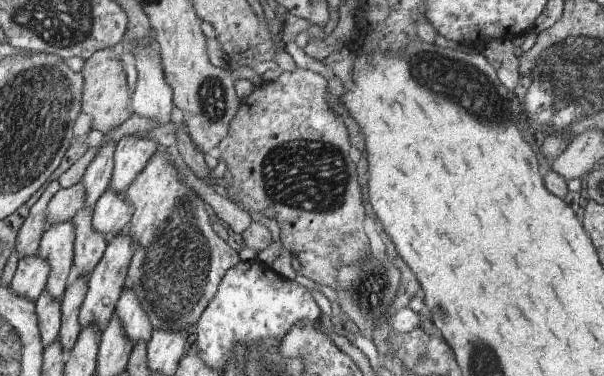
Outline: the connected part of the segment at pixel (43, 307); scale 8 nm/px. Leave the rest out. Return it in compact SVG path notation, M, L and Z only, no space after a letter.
M48 288L42 290L42 294L35 301L37 305L38 324L40 325L42 344L50 346L56 338L59 338L59 330L62 316L62 300L54 300Z

